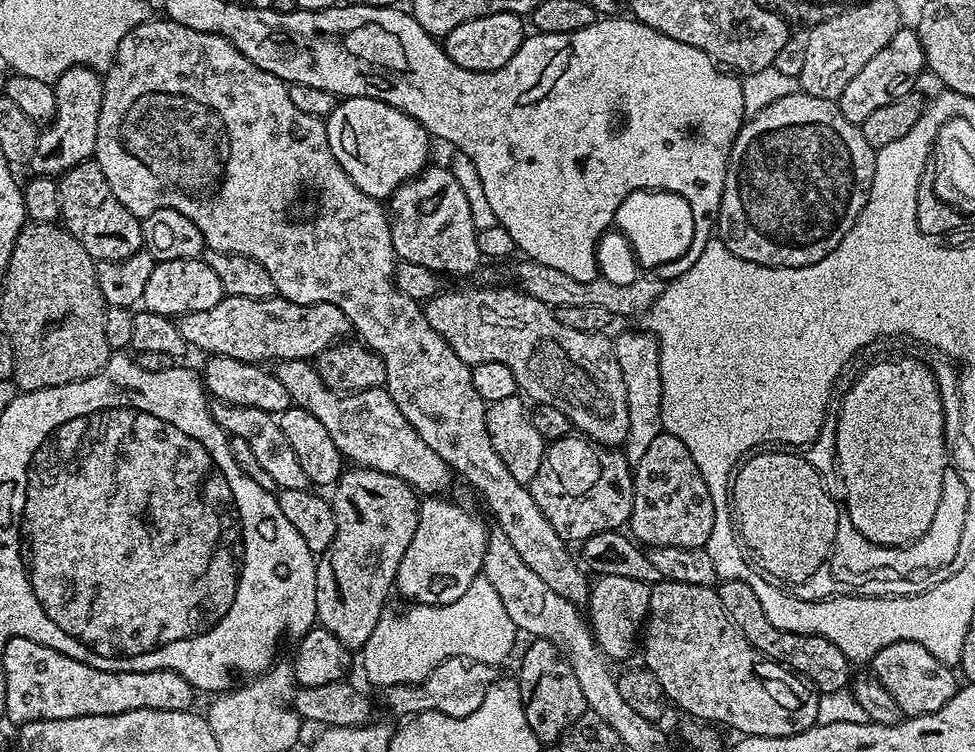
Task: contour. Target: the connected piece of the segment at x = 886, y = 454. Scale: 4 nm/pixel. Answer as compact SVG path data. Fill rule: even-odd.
M896 356L893 360L876 360L872 365L869 366L868 369L865 370L864 373L861 374L860 377L857 378L856 381L853 382L852 385L847 389L848 391L848 400L846 405L844 406L844 417L840 422L835 422L834 430L836 430L836 434L834 433L834 443L835 443L835 467L838 469L839 479L842 481L842 493L844 492L844 500L848 505L846 505L846 511L849 516L853 520L854 526L857 527L857 530L860 531L866 538L870 540L870 542L874 542L876 544L882 544L887 549L903 549L910 543L913 543L915 540L918 540L922 537L922 534L927 532L929 523L933 521L933 515L936 513L936 508L938 505L938 500L942 498L942 493L940 492L940 487L942 485L942 474L943 471L950 467L950 457L949 457L949 445L946 443L946 435L944 432L944 426L946 423L946 417L944 417L944 400L940 397L940 391L942 391L942 385L933 369L931 367L928 368L923 364L920 360L915 360L912 356Z

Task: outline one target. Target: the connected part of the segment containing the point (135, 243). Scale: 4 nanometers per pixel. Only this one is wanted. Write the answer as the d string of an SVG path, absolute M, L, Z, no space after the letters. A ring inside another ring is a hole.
M95 158L82 162L59 177L60 213L63 227L78 238L93 260L121 260L144 248L144 229L141 217L130 214L114 196L102 166Z

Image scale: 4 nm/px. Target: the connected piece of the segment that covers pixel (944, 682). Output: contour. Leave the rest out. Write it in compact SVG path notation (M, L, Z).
M894 642L872 657L870 661L871 675L880 681L886 690L898 702L901 713L905 717L925 716L931 712L942 710L946 702L957 690L956 678L953 669L947 664L943 664L934 654L926 650L918 642Z

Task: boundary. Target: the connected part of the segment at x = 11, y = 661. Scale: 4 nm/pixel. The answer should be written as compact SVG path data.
M16 636L6 642L5 672L5 713L16 726L31 720L122 714L126 710L147 708L186 712L193 707L194 689L192 683L182 678L182 674L166 670L149 672L98 670L58 650L50 650L50 646L42 646L30 638Z

